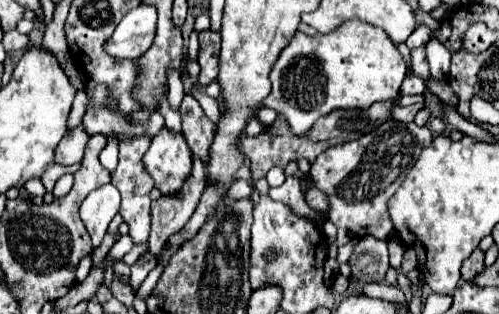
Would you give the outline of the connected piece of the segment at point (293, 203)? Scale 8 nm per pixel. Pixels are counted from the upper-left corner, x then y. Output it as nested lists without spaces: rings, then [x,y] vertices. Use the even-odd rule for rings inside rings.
[[[287,176],[287,180],[281,186],[269,190],[269,196],[275,202],[283,202],[293,212],[297,212],[297,216],[307,216],[307,220],[315,220],[315,224],[321,224],[323,226],[323,220],[319,218],[319,214],[311,206],[305,204],[305,200],[303,200],[301,194],[303,194],[301,192],[301,178],[297,178],[297,176]]]

